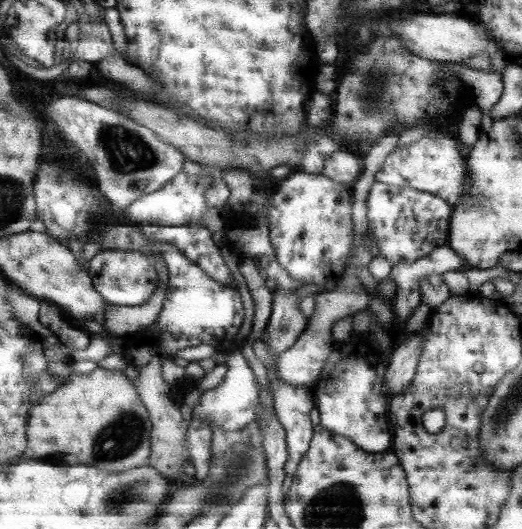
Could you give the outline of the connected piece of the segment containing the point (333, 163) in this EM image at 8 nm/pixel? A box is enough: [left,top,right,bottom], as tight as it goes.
[322,150,364,185]

